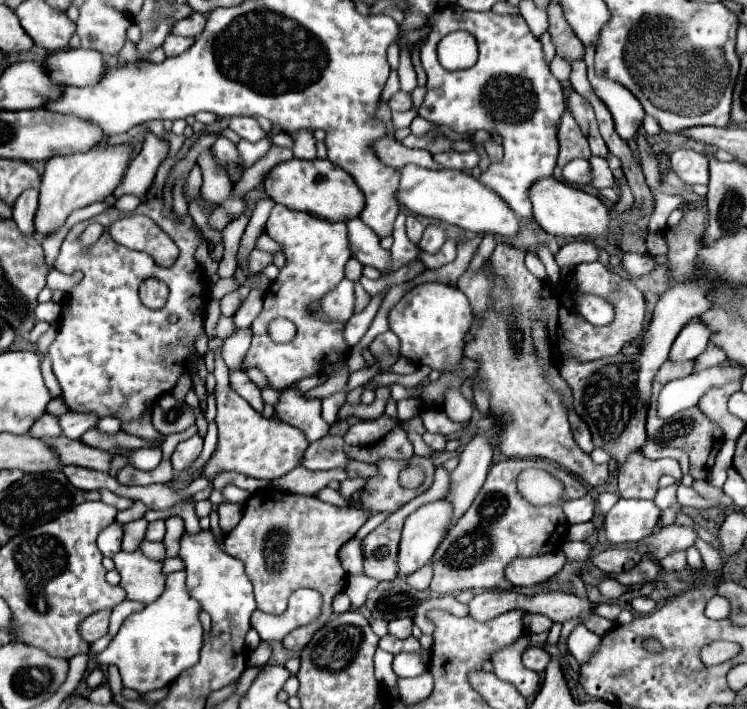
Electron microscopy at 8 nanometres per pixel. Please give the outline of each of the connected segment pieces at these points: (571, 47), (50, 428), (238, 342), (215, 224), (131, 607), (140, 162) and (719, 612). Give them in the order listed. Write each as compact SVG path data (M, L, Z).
M550 2L548 6L548 22L550 22L550 36L556 46L556 54L568 62L584 58L584 44L576 38L570 24L564 18L564 12L558 4Z
M50 414L40 416L40 418L32 424L32 428L28 430L28 434L30 434L30 436L36 436L36 438L40 438L40 440L58 436L58 434L60 434L58 418L54 418L54 416L50 416Z
M236 330L230 338L224 340L222 358L228 366L228 370L242 370L242 362L250 348L250 340L252 340L250 330Z
M216 206L216 209L212 212L212 216L210 216L210 226L212 228L224 228L231 221L231 217L221 206Z
M124 600L124 602L120 602L114 610L112 610L112 616L110 616L110 636L116 636L116 632L118 632L118 628L122 626L122 622L130 616L130 614L134 614L134 612L140 612L140 610L144 610L144 602L130 602L130 600Z
M148 132L142 152L130 162L130 168L128 168L122 184L116 188L114 196L120 198L124 194L138 194L138 196L146 194L146 190L152 184L156 170L158 170L160 162L166 158L166 154L168 154L168 144L164 144L162 140L158 140L158 136Z
M714 596L706 606L706 616L710 618L728 618L730 616L730 602L724 596Z

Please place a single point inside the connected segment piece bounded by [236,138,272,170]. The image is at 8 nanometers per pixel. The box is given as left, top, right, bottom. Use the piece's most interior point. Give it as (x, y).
(250, 153)

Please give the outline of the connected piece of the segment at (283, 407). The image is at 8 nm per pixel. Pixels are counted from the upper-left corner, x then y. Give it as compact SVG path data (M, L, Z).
M284 390L276 406L276 414L286 424L300 428L310 442L328 434L328 424L320 416L320 400L306 400L296 390Z

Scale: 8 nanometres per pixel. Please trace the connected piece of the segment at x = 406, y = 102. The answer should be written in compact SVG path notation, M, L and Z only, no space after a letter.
M396 92L392 98L390 98L390 108L392 110L410 110L412 108L412 98L408 92Z

